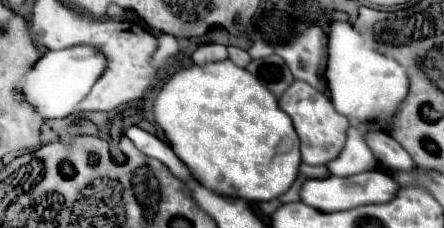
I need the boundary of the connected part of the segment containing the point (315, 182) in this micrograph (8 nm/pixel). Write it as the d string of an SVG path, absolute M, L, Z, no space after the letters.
M368 171L360 175L352 175L346 179L326 177L326 179L306 179L300 189L300 201L318 209L318 211L344 211L354 209L368 203L386 203L392 201L398 193L398 181L384 171Z

